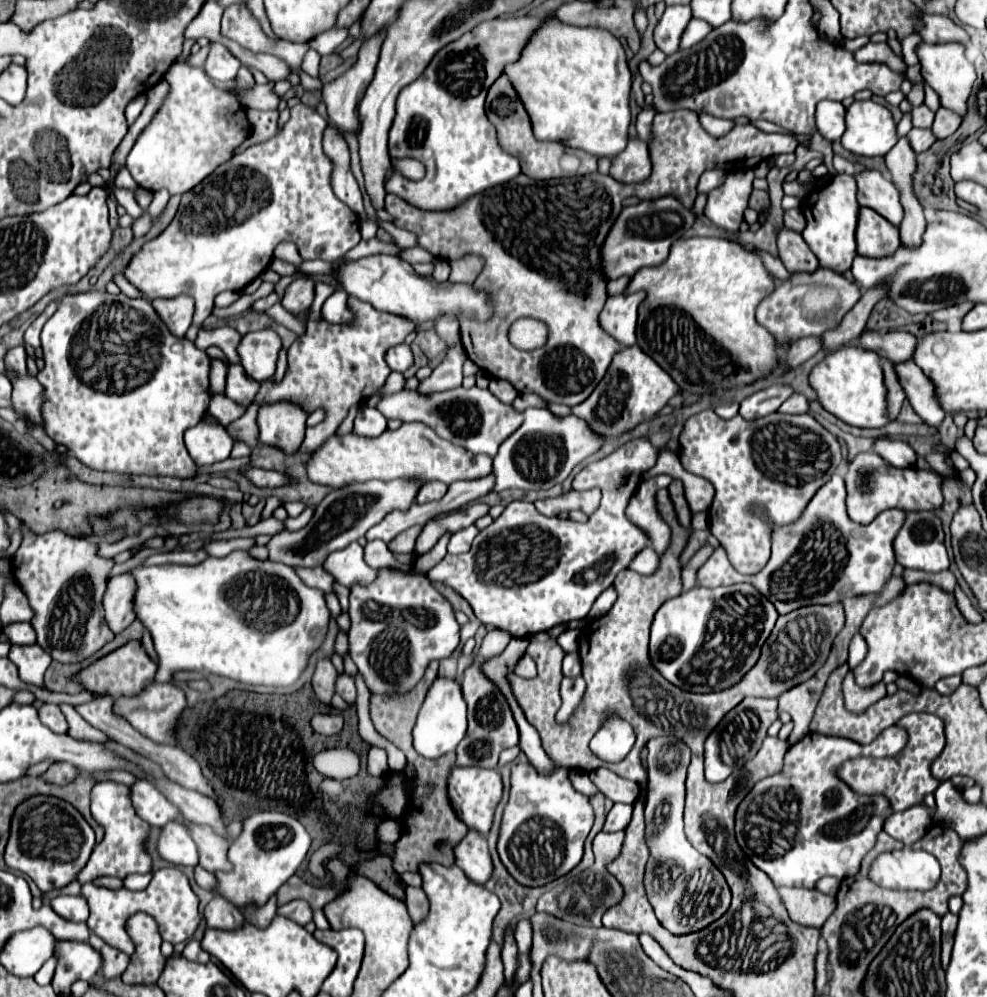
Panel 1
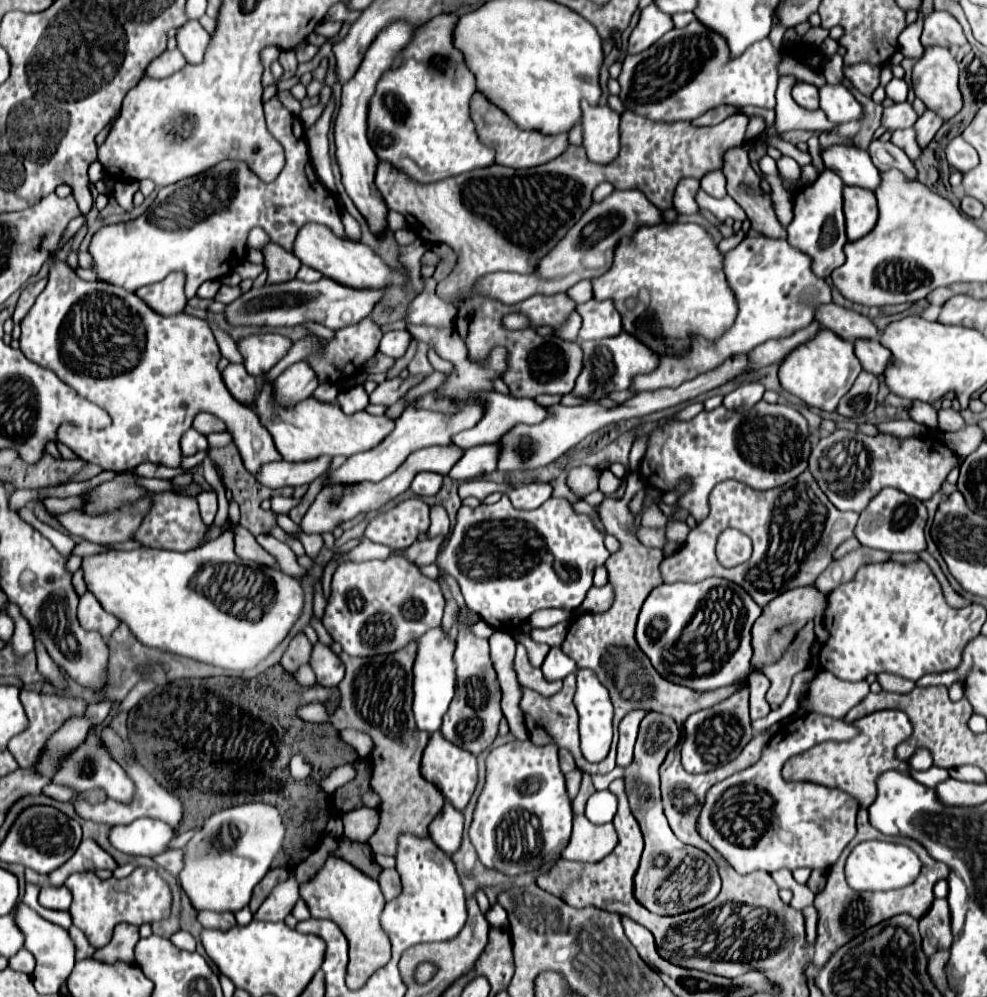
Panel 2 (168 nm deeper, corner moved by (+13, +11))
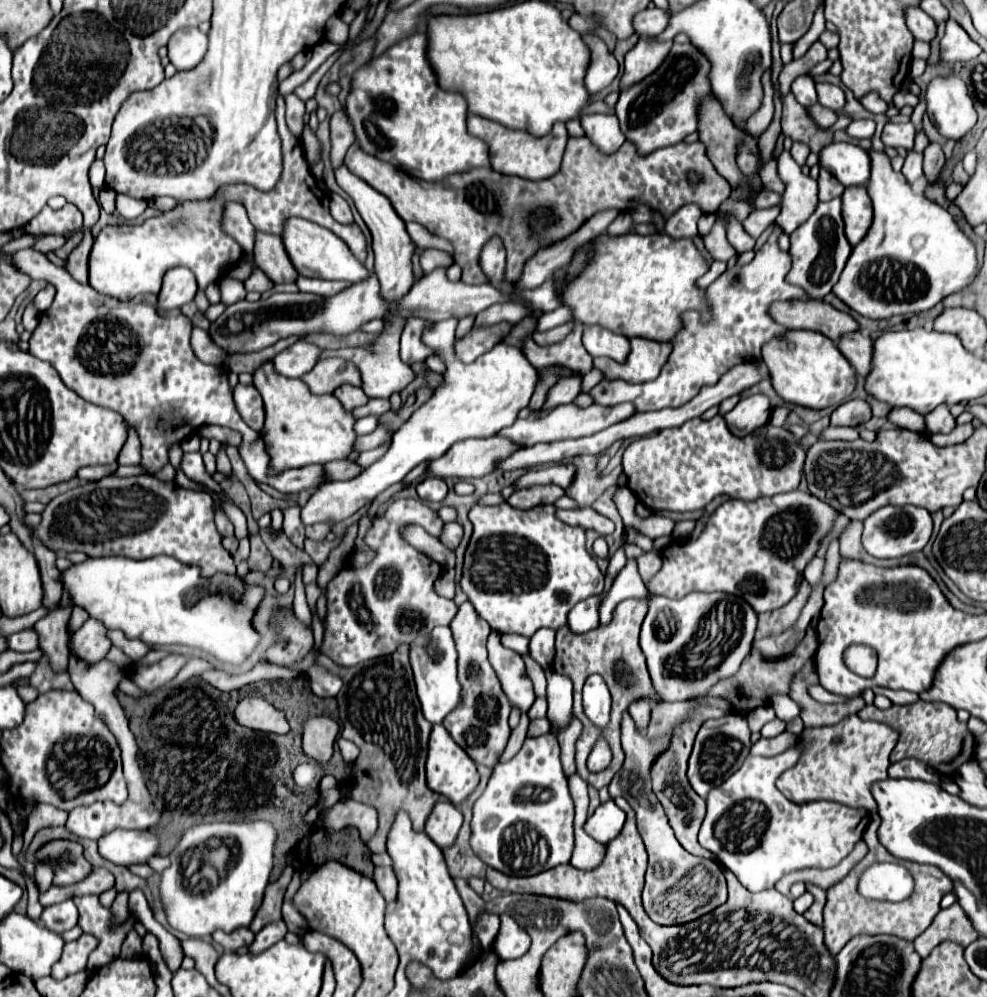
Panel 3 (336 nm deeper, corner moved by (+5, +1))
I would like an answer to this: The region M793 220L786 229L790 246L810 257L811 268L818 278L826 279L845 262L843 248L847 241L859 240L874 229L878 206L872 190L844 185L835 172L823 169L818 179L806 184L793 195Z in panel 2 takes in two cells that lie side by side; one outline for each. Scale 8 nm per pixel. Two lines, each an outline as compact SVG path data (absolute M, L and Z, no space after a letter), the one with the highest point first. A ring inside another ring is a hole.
M823 169L818 179L806 184L793 195L793 220L786 229L790 246L810 257L811 268L818 278L826 279L845 262L843 248L847 243L843 212L844 182L835 172Z
M859 186L843 188L843 212L847 241L859 240L874 229L878 221L878 206L872 190Z

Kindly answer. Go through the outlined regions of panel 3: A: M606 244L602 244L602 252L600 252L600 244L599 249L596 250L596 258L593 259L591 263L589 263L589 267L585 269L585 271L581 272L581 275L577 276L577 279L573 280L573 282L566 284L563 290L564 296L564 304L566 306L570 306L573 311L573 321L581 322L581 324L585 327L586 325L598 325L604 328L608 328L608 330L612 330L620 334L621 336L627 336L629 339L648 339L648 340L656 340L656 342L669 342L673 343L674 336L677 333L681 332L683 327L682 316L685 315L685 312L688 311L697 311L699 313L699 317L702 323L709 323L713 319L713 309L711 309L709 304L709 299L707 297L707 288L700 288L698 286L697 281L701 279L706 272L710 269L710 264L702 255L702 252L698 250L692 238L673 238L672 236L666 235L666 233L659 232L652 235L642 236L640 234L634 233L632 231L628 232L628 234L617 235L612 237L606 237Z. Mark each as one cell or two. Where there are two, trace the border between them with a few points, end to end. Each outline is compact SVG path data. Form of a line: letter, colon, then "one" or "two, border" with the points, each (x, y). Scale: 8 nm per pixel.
A: one

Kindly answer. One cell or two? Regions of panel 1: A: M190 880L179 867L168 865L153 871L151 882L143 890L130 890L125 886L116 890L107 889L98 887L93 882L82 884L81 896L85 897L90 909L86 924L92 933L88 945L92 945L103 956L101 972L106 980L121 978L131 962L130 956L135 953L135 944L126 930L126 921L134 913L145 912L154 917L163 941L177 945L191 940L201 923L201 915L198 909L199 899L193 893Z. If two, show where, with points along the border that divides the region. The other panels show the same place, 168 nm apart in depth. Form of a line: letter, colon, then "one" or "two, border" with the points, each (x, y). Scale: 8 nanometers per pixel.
A: two, border (91, 933), (99, 936), (108, 944), (123, 950), (129, 956)

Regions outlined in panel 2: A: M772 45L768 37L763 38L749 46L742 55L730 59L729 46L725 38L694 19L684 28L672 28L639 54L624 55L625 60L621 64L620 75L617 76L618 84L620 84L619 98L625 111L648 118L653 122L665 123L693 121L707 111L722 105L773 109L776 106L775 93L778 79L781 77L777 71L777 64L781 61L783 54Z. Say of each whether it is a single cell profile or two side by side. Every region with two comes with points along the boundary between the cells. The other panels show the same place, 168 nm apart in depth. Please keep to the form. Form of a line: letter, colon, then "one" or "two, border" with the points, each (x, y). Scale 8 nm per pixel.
A: one

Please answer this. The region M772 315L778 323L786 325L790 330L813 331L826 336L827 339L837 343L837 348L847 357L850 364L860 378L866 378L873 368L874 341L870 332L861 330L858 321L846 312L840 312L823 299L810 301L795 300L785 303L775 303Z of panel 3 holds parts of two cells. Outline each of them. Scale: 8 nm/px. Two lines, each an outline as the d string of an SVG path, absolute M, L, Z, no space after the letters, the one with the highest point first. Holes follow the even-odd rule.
M823 299L775 303L772 315L790 330L818 332L834 343L841 343L841 339L849 332L861 330L852 315L840 312Z
M859 330L849 332L837 343L837 348L847 357L860 378L866 378L873 368L874 341L870 332Z

